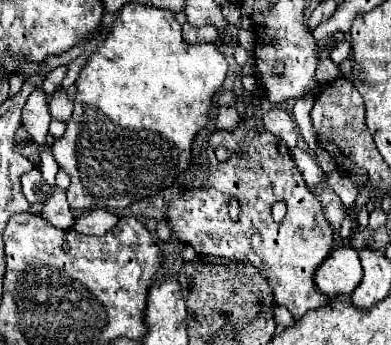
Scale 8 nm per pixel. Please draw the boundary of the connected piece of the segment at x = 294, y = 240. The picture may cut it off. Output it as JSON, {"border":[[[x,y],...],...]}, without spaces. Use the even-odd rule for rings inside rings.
{"border":[[[261,118],[241,120],[233,132],[217,130],[211,134],[207,144],[207,164],[209,176],[205,188],[195,194],[185,192],[177,196],[167,210],[167,218],[171,220],[177,238],[191,244],[199,254],[253,264],[271,286],[275,304],[285,306],[295,320],[307,310],[329,304],[331,298],[319,292],[315,284],[315,272],[333,250],[333,230],[325,220],[321,202],[307,188],[299,168],[293,164],[285,142],[267,132],[261,126]],[[219,146],[229,150],[229,160],[219,162],[215,158],[215,148]],[[229,196],[241,202],[237,220],[231,220],[227,214]],[[277,200],[287,202],[287,216],[281,224],[271,218],[271,206]]]}

